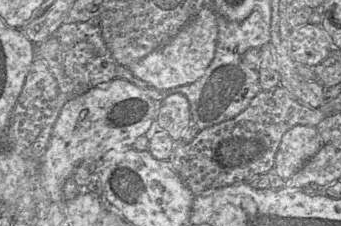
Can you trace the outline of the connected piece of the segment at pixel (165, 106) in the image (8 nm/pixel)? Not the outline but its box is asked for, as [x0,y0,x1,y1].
[155,94,190,142]

